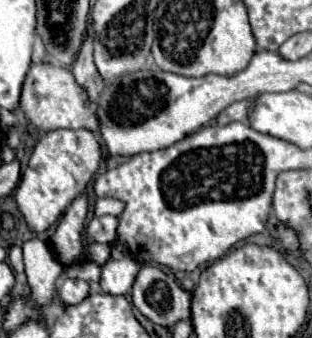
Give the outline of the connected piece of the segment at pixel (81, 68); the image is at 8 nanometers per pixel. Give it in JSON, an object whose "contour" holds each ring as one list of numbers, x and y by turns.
{"contour":[[91,35,85,39,81,51,79,51,79,57,73,65,73,75,75,75,75,81,89,93,89,99,95,101,95,97,103,91,105,87,105,81,101,79,95,63,93,63,93,47,91,47]]}

